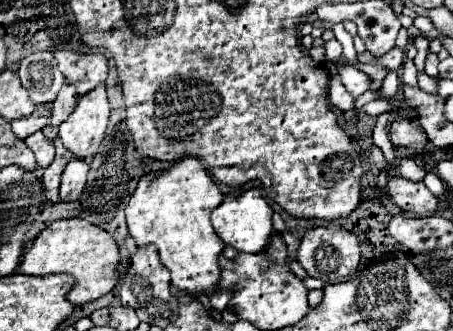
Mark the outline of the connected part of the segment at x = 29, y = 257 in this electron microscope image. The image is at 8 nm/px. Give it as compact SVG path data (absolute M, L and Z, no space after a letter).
M82 218L56 220L48 228L44 228L32 246L26 250L26 256L16 272L46 276L46 274L72 274L76 278L76 286L68 294L68 300L76 306L98 300L108 294L118 284L118 264L120 264L120 248L116 240L102 230Z

